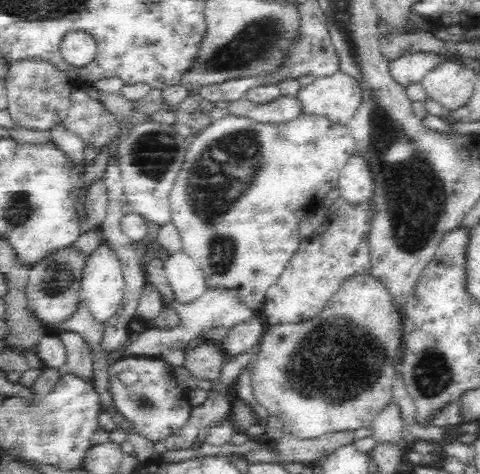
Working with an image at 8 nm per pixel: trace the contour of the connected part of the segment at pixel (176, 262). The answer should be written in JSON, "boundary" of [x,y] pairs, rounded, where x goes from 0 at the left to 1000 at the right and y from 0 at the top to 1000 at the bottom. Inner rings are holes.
{"boundary":[[[383,534],[346,538],[340,563],[367,643],[402,639],[429,616],[431,603],[421,574],[404,549]]]}

